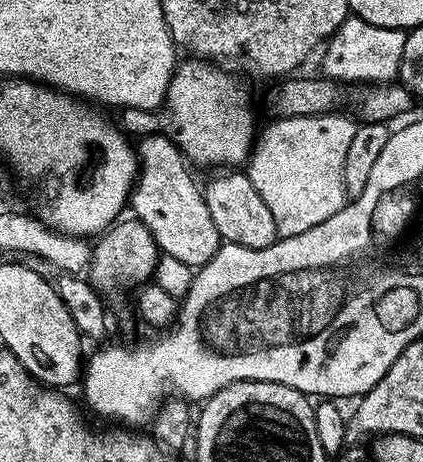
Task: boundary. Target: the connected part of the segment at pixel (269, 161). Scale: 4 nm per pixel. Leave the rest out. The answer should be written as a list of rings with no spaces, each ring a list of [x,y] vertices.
[[[342,112],[325,113],[317,117],[284,117],[272,120],[267,130],[258,134],[254,142],[251,156],[245,165],[247,178],[257,187],[257,195],[265,202],[265,207],[273,215],[273,223],[277,223],[279,237],[292,237],[325,223],[337,211],[341,211],[349,198],[345,191],[345,154],[349,151],[349,143],[353,143],[357,125],[350,116]]]

